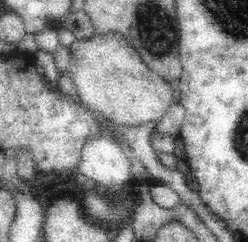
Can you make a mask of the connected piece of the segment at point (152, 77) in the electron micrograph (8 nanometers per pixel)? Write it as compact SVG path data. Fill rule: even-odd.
M116 31L76 39L69 46L72 53L70 73L77 96L86 106L96 109L122 124L138 125L160 120L173 102L171 83L145 63L141 54Z

